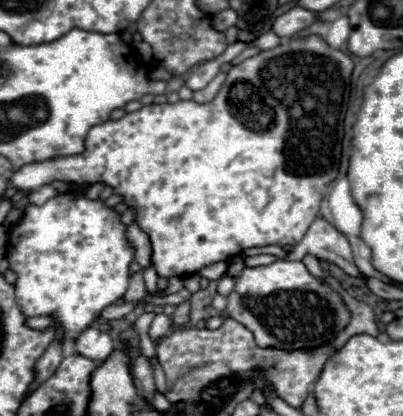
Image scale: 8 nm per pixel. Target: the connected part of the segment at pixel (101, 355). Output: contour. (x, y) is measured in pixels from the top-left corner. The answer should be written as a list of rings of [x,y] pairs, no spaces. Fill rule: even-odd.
[[[90,326],[84,332],[80,332],[80,336],[74,342],[74,348],[78,354],[100,364],[108,358],[114,344],[112,344],[112,338],[108,336],[108,332],[102,332],[102,330]]]

